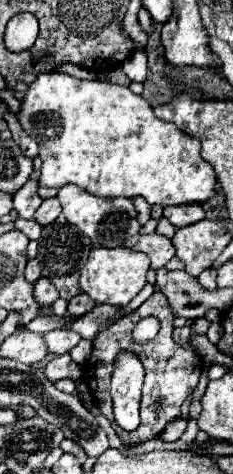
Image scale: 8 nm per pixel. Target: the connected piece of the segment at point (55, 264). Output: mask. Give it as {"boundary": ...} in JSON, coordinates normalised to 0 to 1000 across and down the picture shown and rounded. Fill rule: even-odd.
{"boundary":[[[232,468],[206,477],[189,477],[172,502],[163,502],[163,549],[180,557],[180,582],[206,586],[258,616],[258,629],[300,633],[343,616],[335,603],[335,582],[343,582],[343,565],[369,557],[378,549],[378,532],[386,532],[386,506],[378,498],[361,498],[343,485],[296,470],[253,473]],[[279,492],[300,494],[300,502],[279,502]]]}

